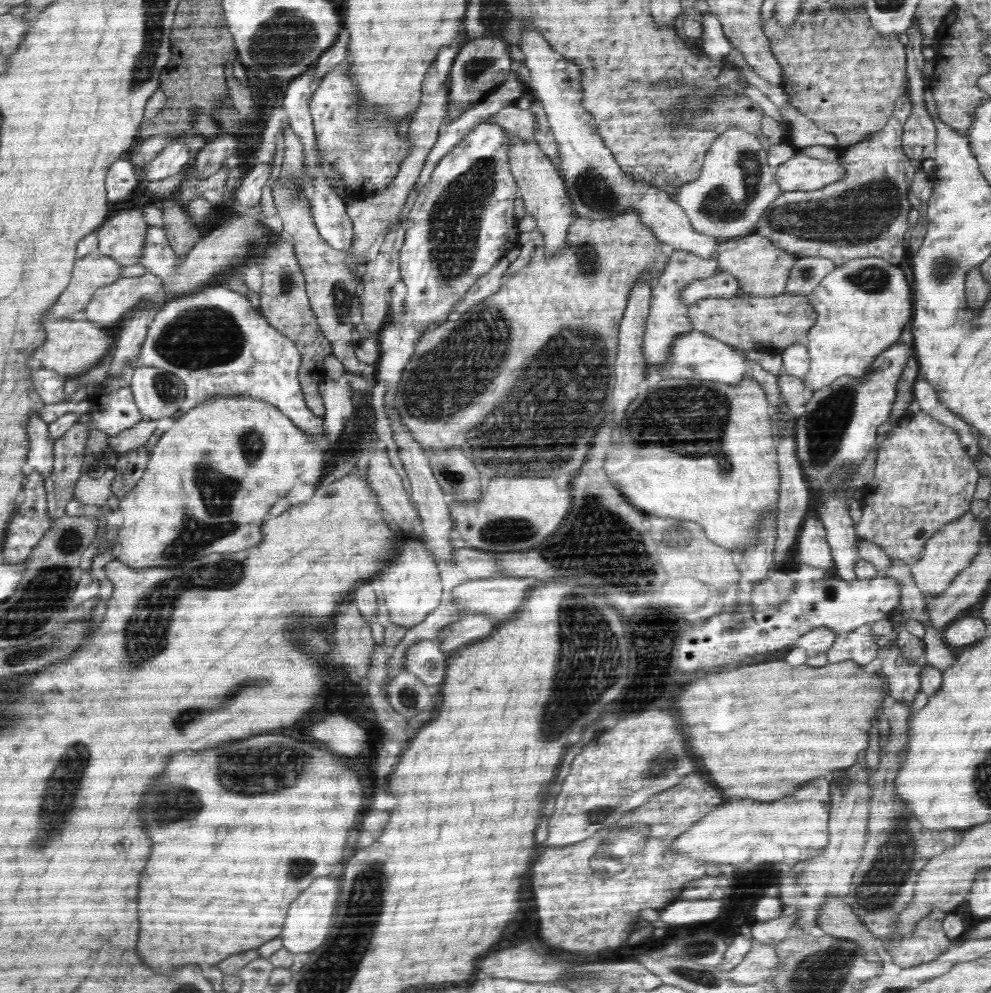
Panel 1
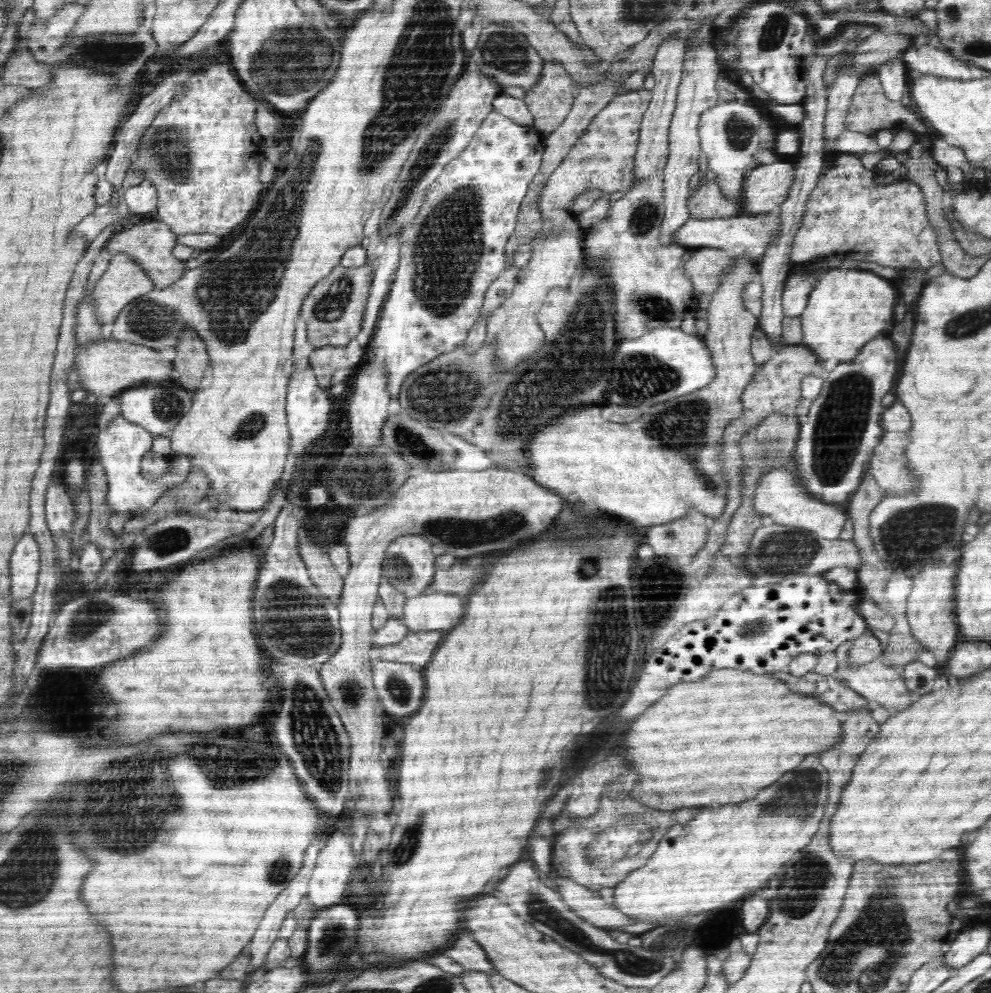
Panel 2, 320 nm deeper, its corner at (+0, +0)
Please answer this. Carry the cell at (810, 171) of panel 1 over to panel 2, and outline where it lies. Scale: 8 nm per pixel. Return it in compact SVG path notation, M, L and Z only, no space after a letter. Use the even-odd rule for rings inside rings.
M790 159L757 165L750 170L743 180L741 211L760 214L780 207L788 196L794 171L795 163Z

